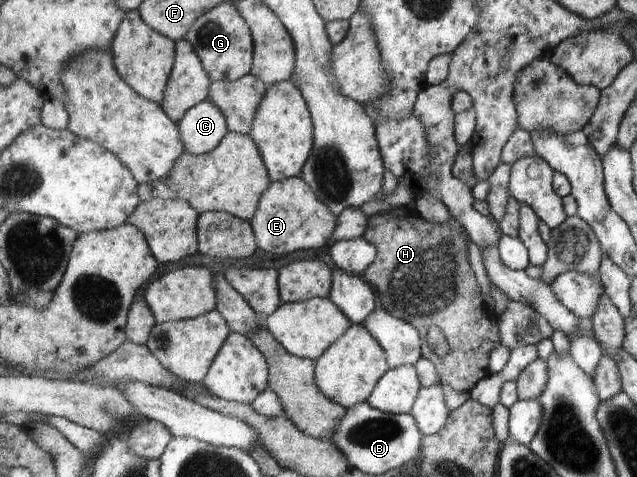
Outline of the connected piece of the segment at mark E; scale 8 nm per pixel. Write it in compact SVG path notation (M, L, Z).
M301 177L273 182L269 190L262 195L257 210L251 224L258 247L272 254L324 248L334 242L336 229L340 226L338 217Z

